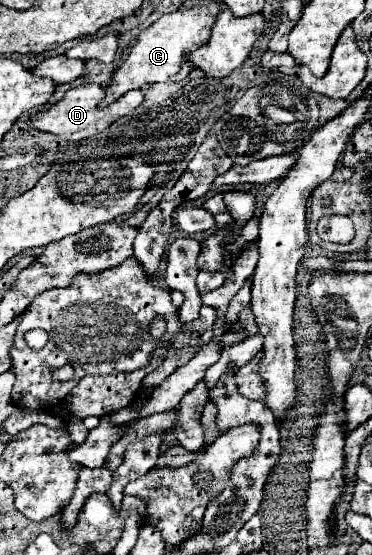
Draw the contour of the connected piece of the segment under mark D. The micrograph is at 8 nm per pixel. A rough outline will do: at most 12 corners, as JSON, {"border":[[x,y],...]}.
{"border":[[81,84],[31,116],[33,128],[83,140],[143,102],[143,90],[99,108],[103,88]]}

